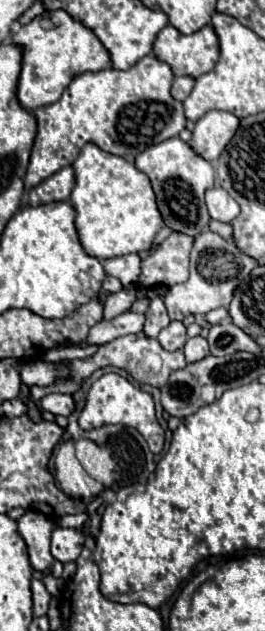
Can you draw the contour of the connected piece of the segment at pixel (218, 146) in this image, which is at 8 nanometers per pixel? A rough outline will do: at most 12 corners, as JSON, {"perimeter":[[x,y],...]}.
{"perimeter":[[229,111],[205,113],[191,147],[215,161],[239,127]]}

